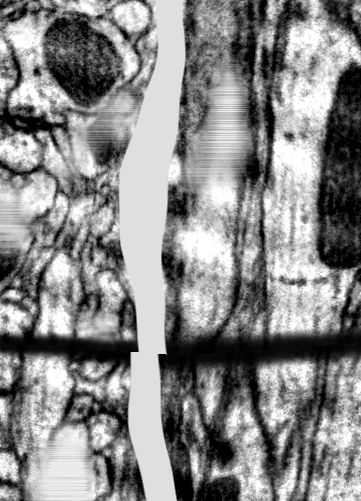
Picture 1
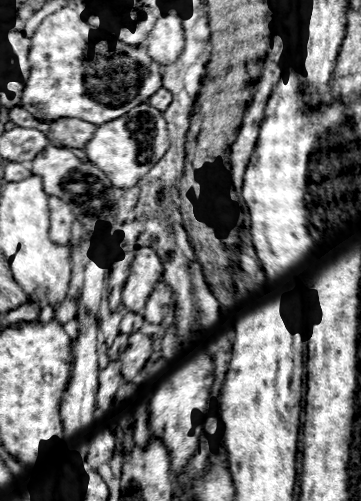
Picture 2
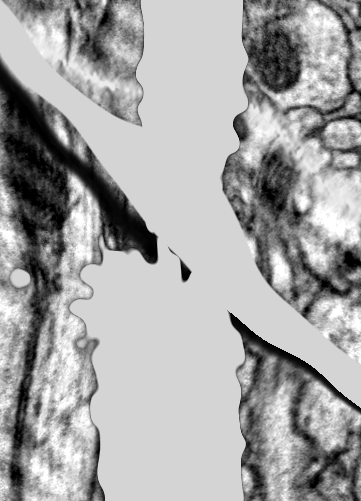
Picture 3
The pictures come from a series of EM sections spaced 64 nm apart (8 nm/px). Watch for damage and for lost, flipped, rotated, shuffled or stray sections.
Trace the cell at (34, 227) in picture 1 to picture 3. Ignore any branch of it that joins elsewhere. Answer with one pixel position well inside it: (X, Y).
(302, 203)

